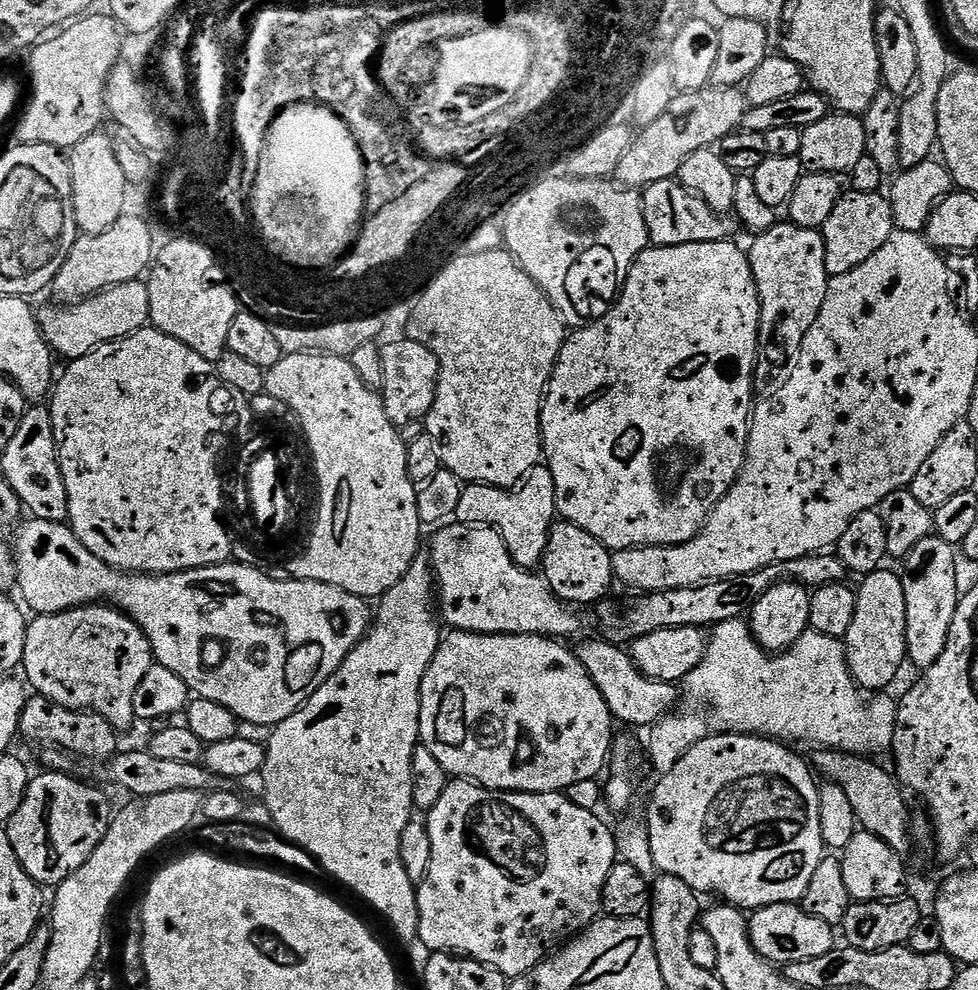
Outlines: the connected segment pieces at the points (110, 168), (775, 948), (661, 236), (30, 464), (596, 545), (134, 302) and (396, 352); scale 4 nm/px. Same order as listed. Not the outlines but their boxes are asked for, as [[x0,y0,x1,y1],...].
[[67,134,130,236],[748,903,838,966],[642,179,738,248],[2,406,68,523],[542,522,614,606],[39,279,150,362],[378,338,438,429]]

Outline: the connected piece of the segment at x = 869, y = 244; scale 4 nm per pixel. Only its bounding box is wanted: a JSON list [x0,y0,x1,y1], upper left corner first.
[822,191,894,277]

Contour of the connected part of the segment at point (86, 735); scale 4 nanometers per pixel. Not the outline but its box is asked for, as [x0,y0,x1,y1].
[20,695,117,758]

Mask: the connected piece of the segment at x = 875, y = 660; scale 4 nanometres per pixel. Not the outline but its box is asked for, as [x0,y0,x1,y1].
[843,570,908,693]

